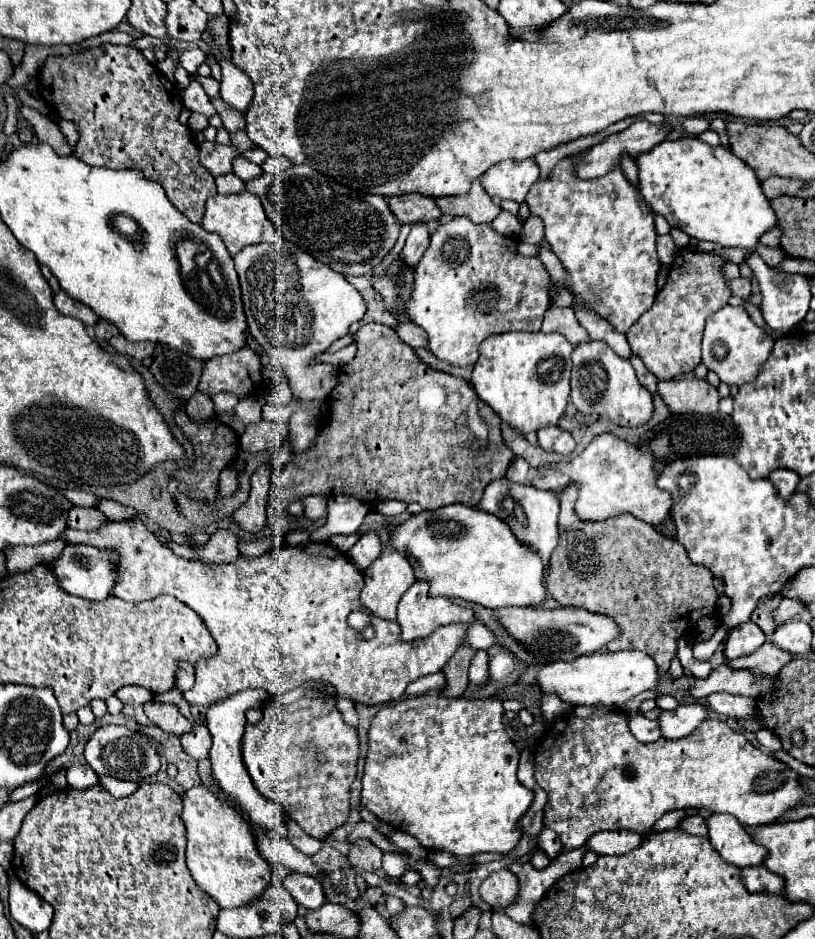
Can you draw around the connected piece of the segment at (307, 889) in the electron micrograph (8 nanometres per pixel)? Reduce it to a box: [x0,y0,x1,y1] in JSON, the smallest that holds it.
[284,873,324,909]

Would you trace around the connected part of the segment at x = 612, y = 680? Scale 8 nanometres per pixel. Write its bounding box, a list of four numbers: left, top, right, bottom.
[536,651,658,707]

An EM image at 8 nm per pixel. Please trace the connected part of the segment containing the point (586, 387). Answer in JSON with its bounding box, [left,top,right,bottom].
[570,341,654,427]

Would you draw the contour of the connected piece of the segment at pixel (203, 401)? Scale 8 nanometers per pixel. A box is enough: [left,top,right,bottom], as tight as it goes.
[186,393,214,421]

